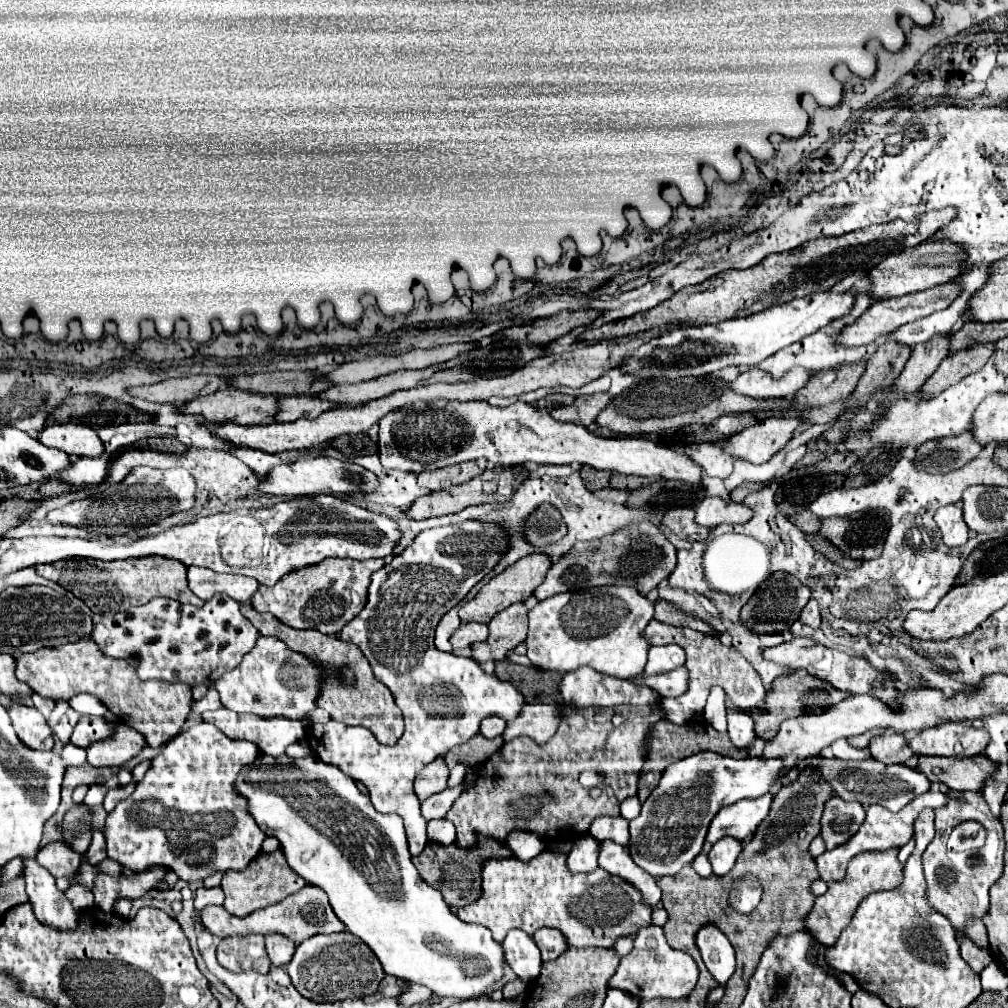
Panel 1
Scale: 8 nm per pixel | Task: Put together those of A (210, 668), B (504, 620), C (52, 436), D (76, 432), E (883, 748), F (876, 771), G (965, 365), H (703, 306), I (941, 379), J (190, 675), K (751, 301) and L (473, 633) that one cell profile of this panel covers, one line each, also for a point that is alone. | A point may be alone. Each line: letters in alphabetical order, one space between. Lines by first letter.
A J
B
C D
E
F
G I
H K
L

